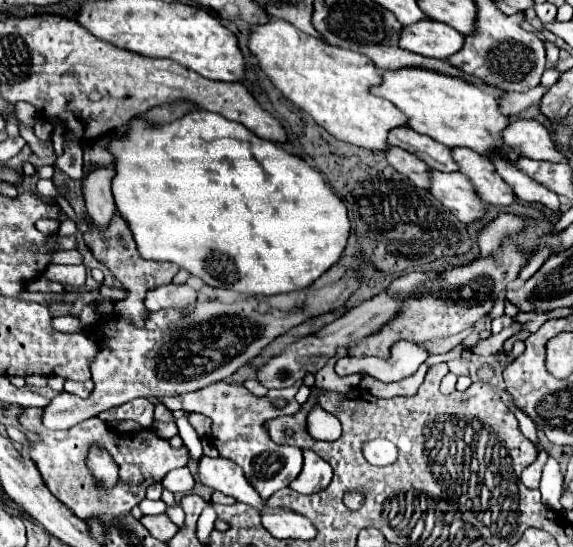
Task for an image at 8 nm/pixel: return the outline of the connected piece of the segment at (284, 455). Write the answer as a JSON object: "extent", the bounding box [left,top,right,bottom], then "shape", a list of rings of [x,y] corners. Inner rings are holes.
{"extent":[162,380,303,499],"shape":[[[299,380],[290,388],[270,389],[264,397],[256,397],[244,385],[230,385],[222,381],[222,383],[212,383],[198,391],[186,393],[182,397],[164,397],[162,403],[170,411],[174,409],[198,411],[210,417],[212,419],[212,443],[218,449],[218,453],[234,461],[236,465],[240,465],[246,479],[258,491],[258,495],[262,499],[268,499],[276,491],[288,487],[298,477],[298,473],[302,471],[302,449],[288,447],[288,445],[276,445],[268,437],[262,425],[264,421],[274,417],[296,414],[300,405],[296,403],[295,394],[302,384],[303,381]],[[278,399],[286,401],[283,409],[272,406]]]}

